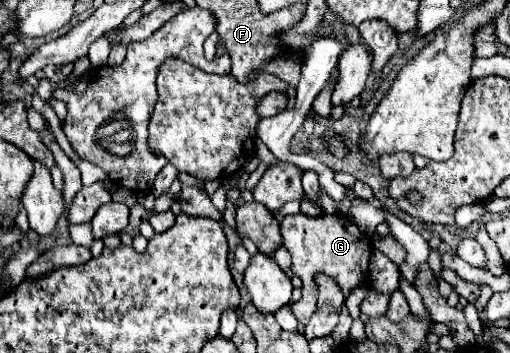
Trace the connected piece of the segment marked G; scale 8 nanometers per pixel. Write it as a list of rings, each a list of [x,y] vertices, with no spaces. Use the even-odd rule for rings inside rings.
[[[290,214],[280,222],[280,238],[284,248],[292,254],[292,274],[302,280],[302,298],[292,304],[292,312],[300,324],[308,324],[310,316],[316,312],[316,272],[326,272],[328,276],[332,276],[340,284],[344,294],[350,294],[356,286],[364,286],[368,282],[372,242],[368,234],[364,234],[350,218],[342,214]]]

